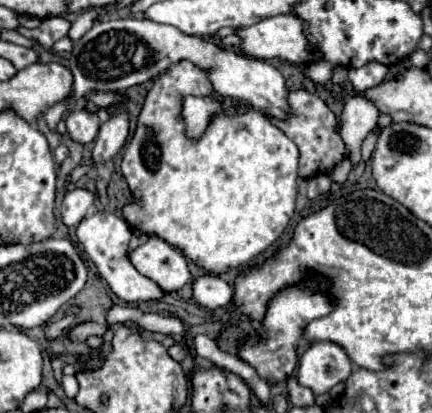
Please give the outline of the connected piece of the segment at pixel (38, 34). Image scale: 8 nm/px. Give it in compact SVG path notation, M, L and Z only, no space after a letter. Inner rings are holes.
M51 16L51 18L41 20L38 28L26 29L20 25L16 31L23 36L33 36L41 44L41 50L49 52L53 48L53 44L69 32L69 26L71 24L63 16Z

